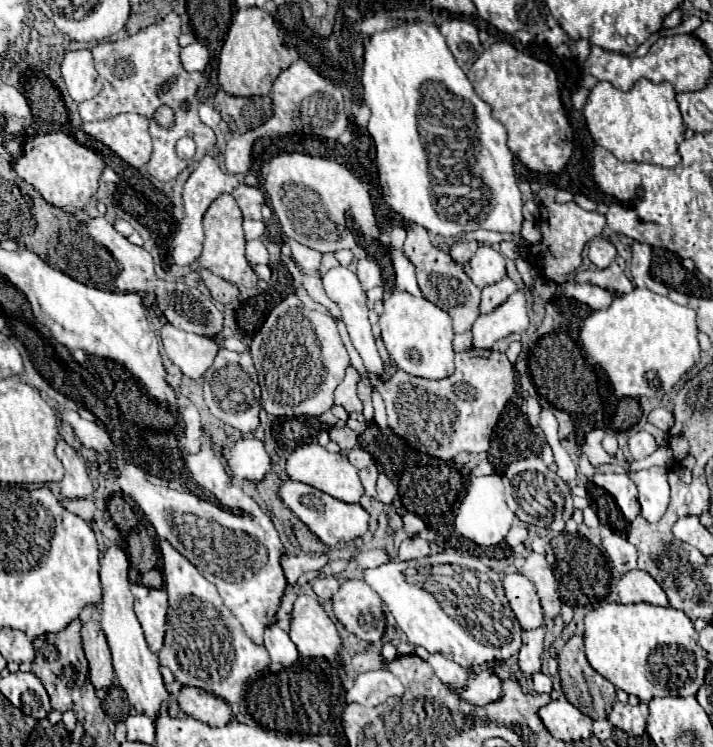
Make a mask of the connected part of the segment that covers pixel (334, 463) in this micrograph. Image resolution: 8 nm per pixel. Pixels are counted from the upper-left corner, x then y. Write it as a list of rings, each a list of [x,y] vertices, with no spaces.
[[[304,444],[300,448],[296,448],[286,462],[286,472],[292,480],[296,482],[304,482],[308,486],[314,486],[342,502],[358,502],[360,496],[364,494],[362,482],[358,478],[358,468],[350,464],[346,454],[330,454],[326,448],[322,448],[320,444]]]

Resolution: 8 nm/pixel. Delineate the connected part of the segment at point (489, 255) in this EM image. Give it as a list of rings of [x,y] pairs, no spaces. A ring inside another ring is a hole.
[[[480,246],[476,256],[464,266],[478,288],[500,282],[506,276],[506,258],[492,246]]]

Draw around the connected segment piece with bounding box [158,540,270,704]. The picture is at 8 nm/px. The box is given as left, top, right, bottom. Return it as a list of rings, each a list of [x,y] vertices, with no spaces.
[[[160,540],[160,552],[162,552],[162,560],[164,560],[164,586],[168,592],[168,618],[166,618],[166,638],[164,638],[164,646],[158,652],[160,656],[160,664],[168,666],[174,674],[174,678],[182,684],[182,686],[196,686],[202,688],[214,696],[224,698],[228,704],[236,704],[240,702],[240,694],[242,688],[246,684],[246,680],[252,674],[260,674],[266,672],[270,666],[270,656],[266,652],[264,646],[254,644],[246,634],[242,624],[236,620],[236,616],[224,606],[218,590],[214,588],[214,584],[210,584],[180,552],[176,552],[170,544],[166,544],[166,540]]]

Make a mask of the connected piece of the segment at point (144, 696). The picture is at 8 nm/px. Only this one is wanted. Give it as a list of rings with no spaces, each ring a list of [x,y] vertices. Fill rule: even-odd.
[[[118,540],[118,542],[110,544],[100,558],[100,580],[102,580],[102,590],[104,590],[102,608],[100,608],[100,614],[102,614],[100,624],[108,638],[108,646],[112,650],[116,678],[118,678],[120,686],[124,688],[128,702],[136,708],[138,714],[156,718],[158,714],[168,710],[170,694],[162,682],[158,656],[154,652],[150,652],[150,648],[144,640],[142,628],[138,624],[138,618],[134,616],[134,606],[132,606],[134,596],[130,592],[128,568],[130,568],[130,562],[128,562],[128,554],[124,550],[124,542]]]

